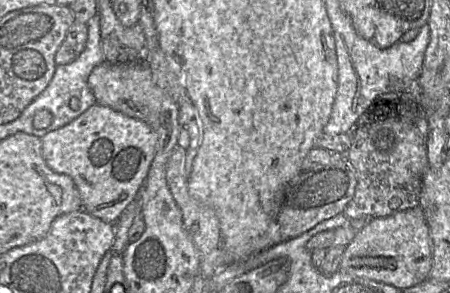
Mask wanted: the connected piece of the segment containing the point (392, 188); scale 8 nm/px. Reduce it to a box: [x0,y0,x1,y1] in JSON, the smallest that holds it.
[343,114,429,220]

